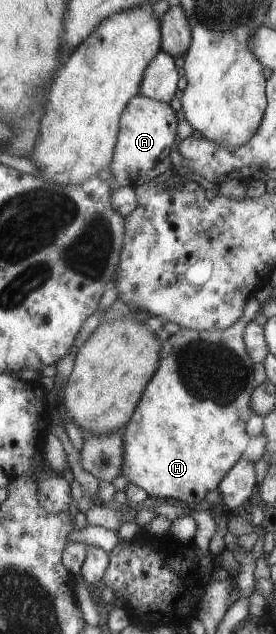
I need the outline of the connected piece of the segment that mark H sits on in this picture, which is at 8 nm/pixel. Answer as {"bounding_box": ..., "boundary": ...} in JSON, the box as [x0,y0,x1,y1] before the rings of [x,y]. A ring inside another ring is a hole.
{"bounding_box":[121,298,259,509],"boundary":[[[256,298],[248,299],[244,306],[244,313],[230,326],[223,330],[191,330],[188,328],[179,328],[172,335],[168,336],[161,344],[159,351],[159,365],[150,381],[147,383],[138,405],[135,407],[131,418],[125,423],[123,430],[123,463],[121,474],[126,477],[129,483],[133,483],[144,489],[147,495],[160,497],[160,499],[175,499],[175,501],[184,503],[187,509],[192,509],[194,503],[201,501],[206,492],[216,489],[220,481],[228,474],[231,467],[239,461],[242,451],[246,447],[249,437],[245,430],[246,420],[251,416],[250,391],[254,389],[252,381],[252,360],[247,354],[246,344],[243,342],[243,331],[258,315],[259,308]]]}

